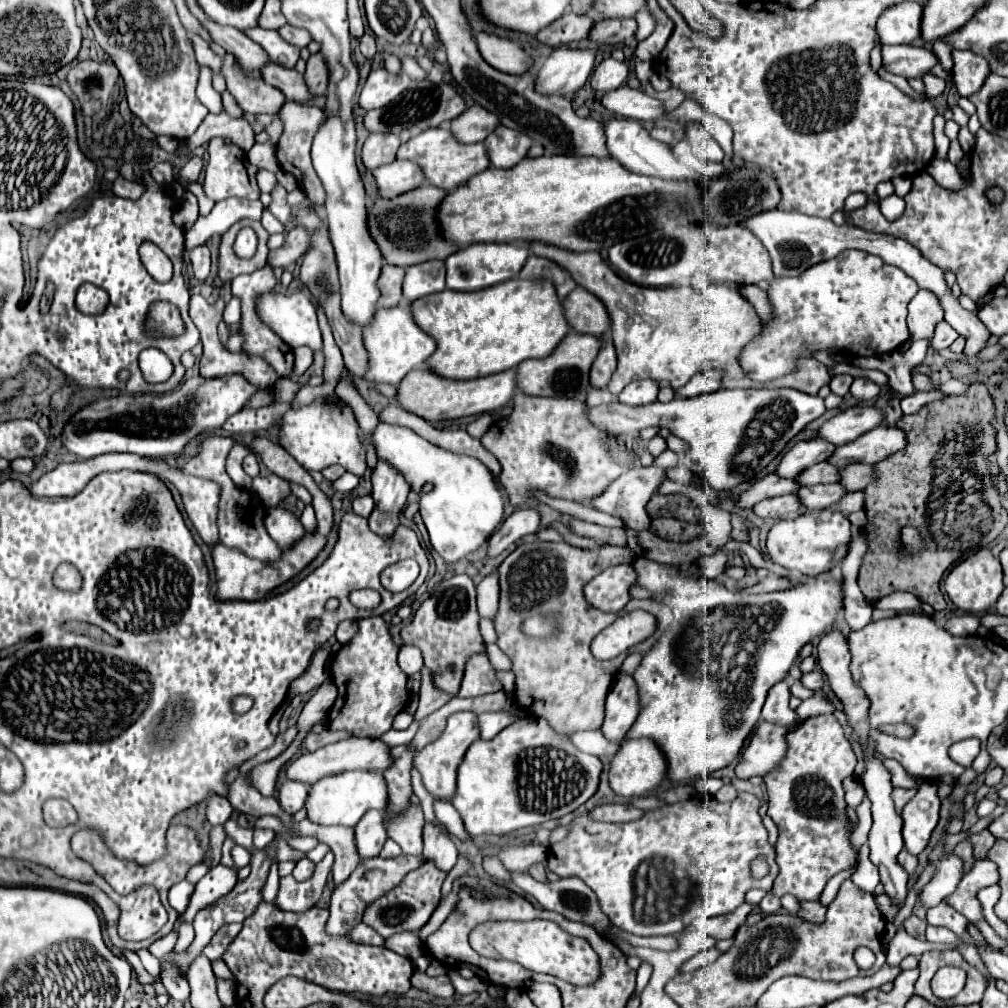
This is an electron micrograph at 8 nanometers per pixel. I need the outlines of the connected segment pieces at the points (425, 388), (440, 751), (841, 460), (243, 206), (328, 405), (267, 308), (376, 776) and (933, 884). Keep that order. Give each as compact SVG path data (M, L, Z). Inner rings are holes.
M414 368L398 384L396 398L404 410L424 418L426 422L440 422L440 420L456 420L464 416L500 410L512 400L514 390L516 390L514 370L506 370L506 372L498 372L474 380L446 380L432 374L426 368Z
M456 712L448 718L448 724L446 724L446 730L442 732L442 736L436 742L428 744L424 750L414 754L414 764L420 770L424 786L432 796L442 798L442 800L450 800L454 796L458 766L460 766L466 750L470 748L470 744L478 738L480 738L478 714L474 714L474 712Z
M878 426L862 436L858 436L854 442L838 446L826 462L830 462L836 468L842 468L852 462L860 464L874 464L886 458L888 454L894 454L896 450L902 450L906 446L906 434L894 426Z
M228 198L216 202L208 216L198 216L194 226L186 230L186 250L204 244L210 236L222 236L234 222L240 218L260 220L262 216L262 202L260 200L244 200L244 198Z
M316 400L304 408L288 410L280 420L278 438L280 446L308 472L322 470L330 464L340 464L356 476L362 476L366 470L366 450L362 448L360 428L352 408L338 408L334 402Z
M280 292L262 294L262 296L256 298L256 314L288 346L292 346L292 348L308 346L312 350L320 350L322 348L322 336L320 336L320 328L318 328L318 320L316 320L316 306L310 300L310 296L306 296L304 292L296 292L292 296L286 296L286 294L280 294Z
M354 770L354 772L344 772L344 774L338 774L338 776L326 776L320 782L312 784L304 806L306 806L306 812L308 812L308 820L314 822L314 824L356 826L358 820L366 814L366 810L370 810L370 808L384 810L386 800L388 800L386 782L384 782L380 772Z
M944 840L940 846L930 854L930 862L936 864L936 874L934 878L924 886L922 890L922 904L926 908L932 908L940 904L948 894L952 894L962 880L962 860L954 854L944 856Z

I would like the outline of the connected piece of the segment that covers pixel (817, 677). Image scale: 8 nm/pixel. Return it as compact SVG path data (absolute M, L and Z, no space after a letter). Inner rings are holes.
M820 670L808 672L808 674L804 674L804 676L802 676L802 684L804 684L806 688L810 688L810 690L818 692L818 690L822 688L822 684L824 684L824 676L822 676L822 672L820 672Z

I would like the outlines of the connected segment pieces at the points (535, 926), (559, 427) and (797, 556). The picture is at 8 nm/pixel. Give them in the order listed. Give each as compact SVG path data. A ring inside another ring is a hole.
M550 920L482 922L470 932L470 944L478 954L482 954L486 958L512 960L518 964L526 964L528 970L552 974L574 986L594 984L602 972L600 958L592 950L592 946L584 938L564 932L556 922L550 922Z
M516 392L512 414L498 420L482 436L482 446L490 450L502 466L498 484L506 490L510 506L528 506L526 500L532 498L536 490L552 498L588 504L600 496L614 478L626 472L626 468L620 468L610 458L606 446L608 436L586 422L584 408L586 404L574 398L534 398ZM526 424L538 424L538 430L526 430Z
M822 510L822 512L806 512L792 520L776 520L776 524L768 534L766 550L776 564L788 570L798 570L806 576L816 576L820 572L840 566L842 558L848 552L848 542L850 542L850 520L840 512Z

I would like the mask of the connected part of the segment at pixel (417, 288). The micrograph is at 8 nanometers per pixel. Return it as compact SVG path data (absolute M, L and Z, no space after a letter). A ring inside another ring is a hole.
M430 260L406 268L406 276L402 282L402 296L408 302L442 290L446 290L444 260Z

